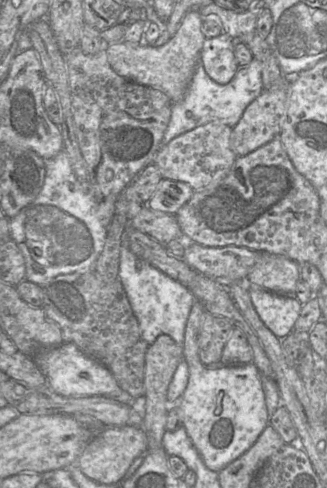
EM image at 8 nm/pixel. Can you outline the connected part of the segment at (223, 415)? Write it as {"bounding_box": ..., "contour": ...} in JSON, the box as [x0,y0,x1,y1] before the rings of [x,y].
{"bounding_box":[175,300,270,472],"contour":[[[196,300],[189,313],[183,341],[183,356],[189,367],[189,380],[175,405],[205,465],[219,472],[256,442],[270,423],[270,418],[262,387],[263,375],[254,363],[211,368],[200,361],[198,335],[204,313],[203,304]]]}

